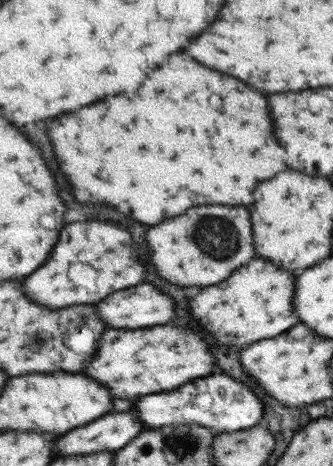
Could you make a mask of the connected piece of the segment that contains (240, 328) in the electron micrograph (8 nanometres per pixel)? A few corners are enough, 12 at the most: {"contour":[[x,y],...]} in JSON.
{"contour":[[256,257],[190,313],[216,347],[300,324],[295,273]]}

